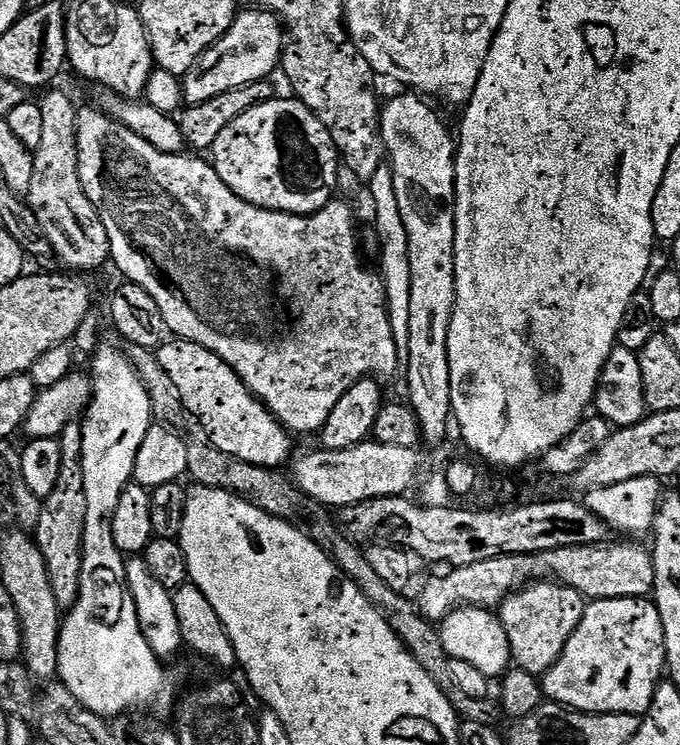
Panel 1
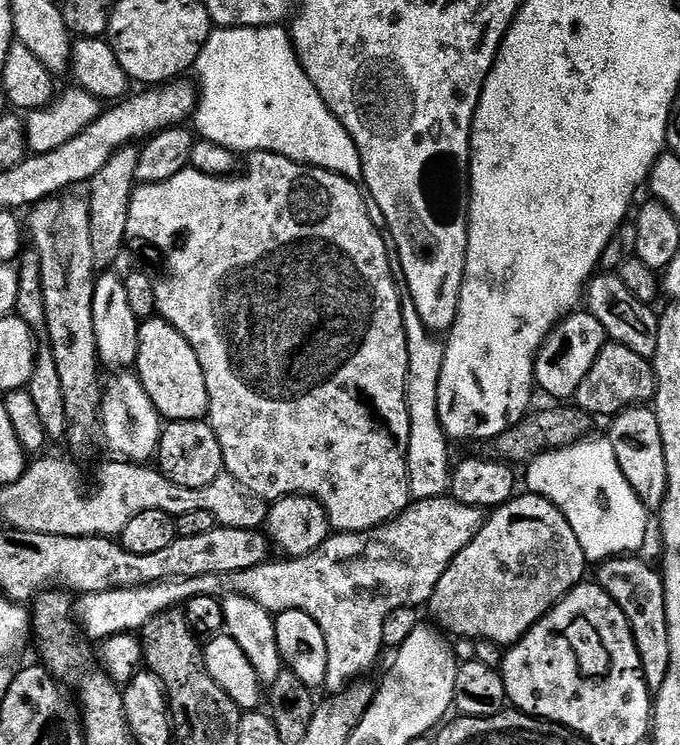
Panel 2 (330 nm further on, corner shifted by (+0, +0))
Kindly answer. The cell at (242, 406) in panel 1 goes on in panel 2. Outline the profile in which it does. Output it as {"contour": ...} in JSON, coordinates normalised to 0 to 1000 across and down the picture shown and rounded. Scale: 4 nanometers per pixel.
{"contour":[[[218,427],[207,434],[197,499],[243,565],[300,564],[304,560],[306,525],[291,475],[285,475],[279,459],[246,430]]]}

